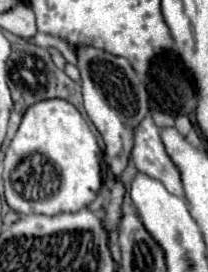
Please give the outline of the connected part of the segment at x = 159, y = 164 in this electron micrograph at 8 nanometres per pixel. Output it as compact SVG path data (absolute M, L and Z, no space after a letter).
M147 116L135 132L135 146L133 146L131 160L139 172L145 172L147 176L153 176L155 180L161 180L161 184L165 184L169 192L185 198L181 172L173 164L171 156L165 152L161 132L155 126L151 116Z

